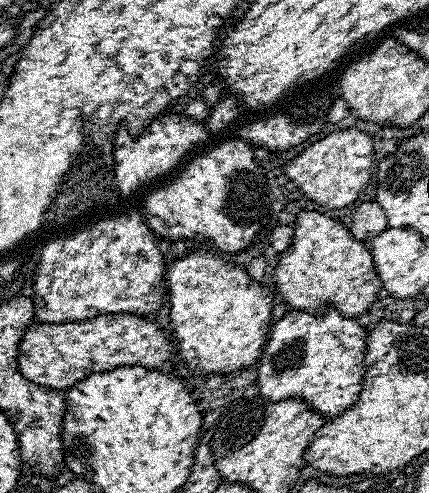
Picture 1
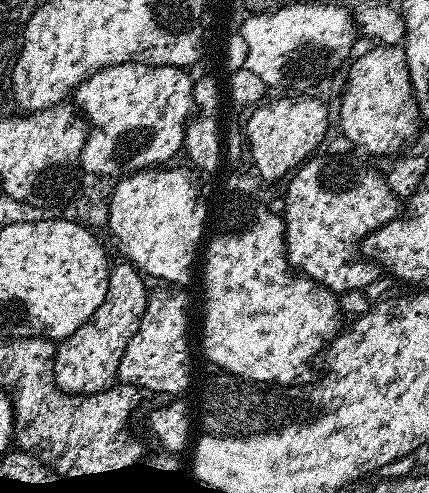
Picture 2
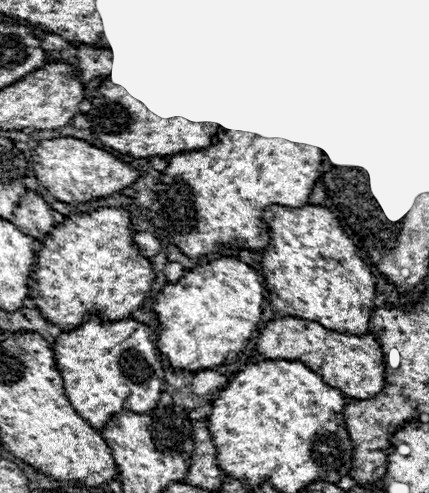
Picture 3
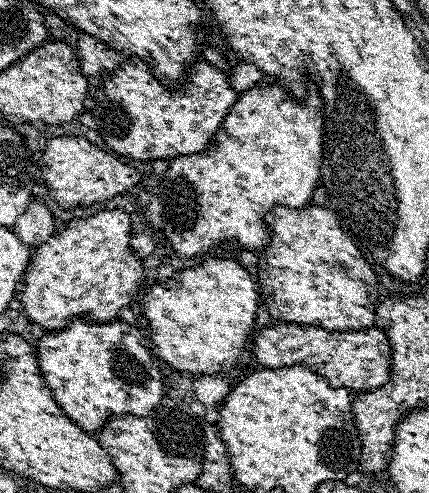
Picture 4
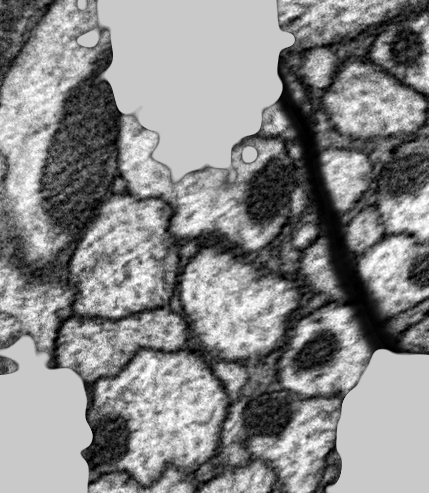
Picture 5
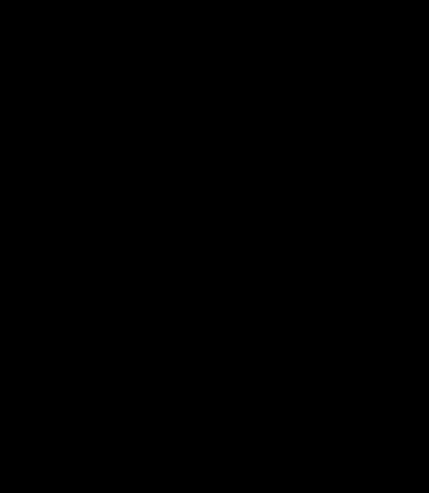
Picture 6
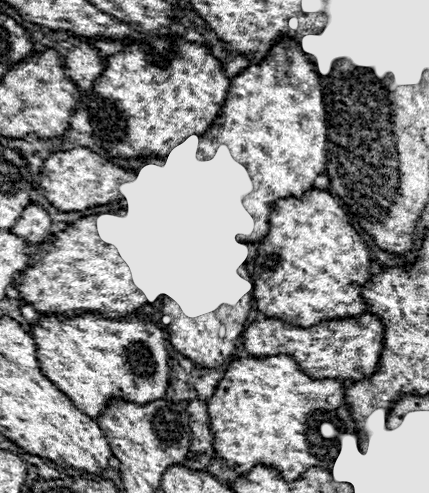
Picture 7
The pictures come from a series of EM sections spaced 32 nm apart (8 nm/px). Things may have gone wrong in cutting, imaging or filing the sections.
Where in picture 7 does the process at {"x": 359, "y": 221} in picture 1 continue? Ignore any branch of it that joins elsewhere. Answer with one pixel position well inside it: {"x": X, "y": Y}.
{"x": 34, "y": 225}

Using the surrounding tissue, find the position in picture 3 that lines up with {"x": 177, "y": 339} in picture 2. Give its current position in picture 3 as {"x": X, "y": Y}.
{"x": 316, "y": 286}

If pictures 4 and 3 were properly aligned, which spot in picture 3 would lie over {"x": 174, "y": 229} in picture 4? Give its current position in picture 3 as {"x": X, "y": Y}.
{"x": 176, "y": 227}

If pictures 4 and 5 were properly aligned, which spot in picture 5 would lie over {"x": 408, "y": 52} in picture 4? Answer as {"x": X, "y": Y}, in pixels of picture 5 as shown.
{"x": 39, "y": 46}

